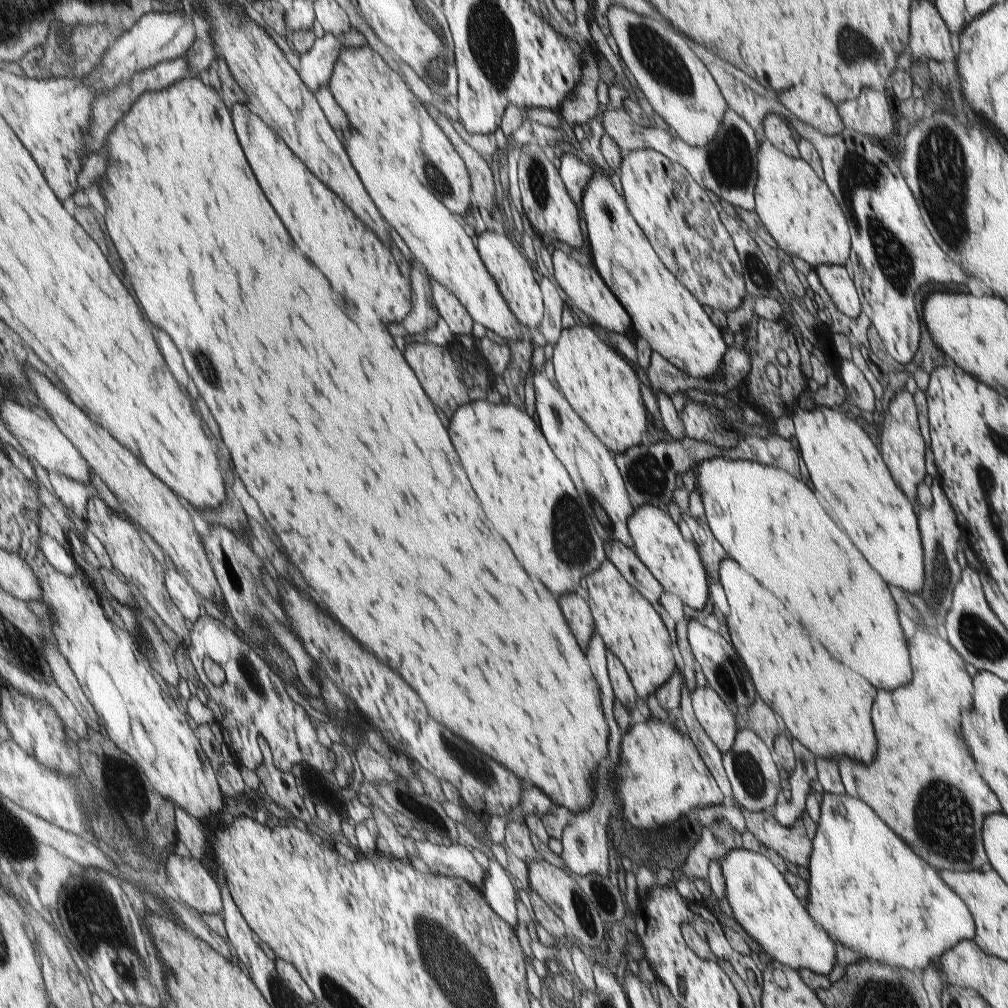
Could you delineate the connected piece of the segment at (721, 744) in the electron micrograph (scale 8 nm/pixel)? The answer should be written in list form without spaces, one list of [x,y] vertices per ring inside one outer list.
[[[710,685],[697,686],[691,692],[692,706],[704,732],[722,754],[733,750],[736,742],[736,718],[724,700]]]

